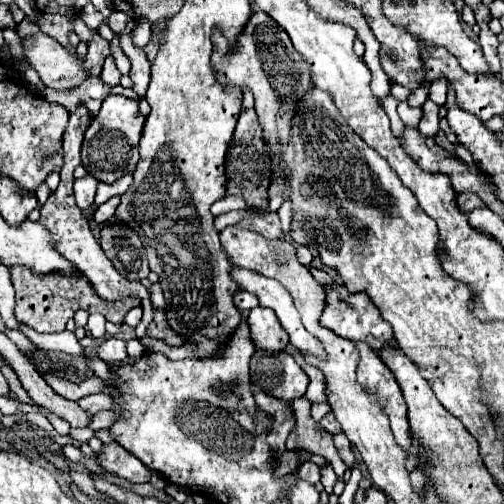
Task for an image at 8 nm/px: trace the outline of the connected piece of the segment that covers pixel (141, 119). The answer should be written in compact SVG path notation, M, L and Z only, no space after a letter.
M111 94L103 102L101 112L93 118L93 122L89 124L89 128L85 132L81 160L83 160L83 166L87 168L87 172L105 184L115 182L125 172L133 172L137 162L139 162L137 146L141 140L143 124L145 124L145 116L139 112L137 100Z

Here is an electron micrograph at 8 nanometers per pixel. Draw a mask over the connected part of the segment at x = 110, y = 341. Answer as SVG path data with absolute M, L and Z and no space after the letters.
M105 338L97 348L97 356L107 364L119 364L127 358L125 342L119 338Z

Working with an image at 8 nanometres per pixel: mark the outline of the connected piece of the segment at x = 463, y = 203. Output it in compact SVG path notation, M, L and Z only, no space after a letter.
M461 194L461 196L459 196L459 208L465 210L465 212L475 210L477 204L483 204L483 202L481 202L475 194Z

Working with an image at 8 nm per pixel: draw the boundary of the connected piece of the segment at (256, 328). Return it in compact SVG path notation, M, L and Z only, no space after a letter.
M253 308L249 312L247 318L249 330L253 334L253 344L261 350L269 350L269 352L281 352L285 350L285 330L279 324L279 320L275 318L275 312L269 308Z

